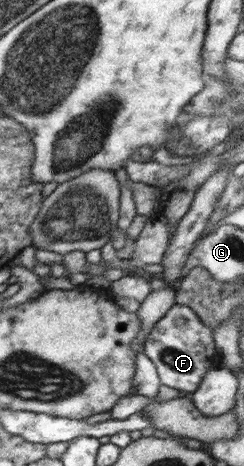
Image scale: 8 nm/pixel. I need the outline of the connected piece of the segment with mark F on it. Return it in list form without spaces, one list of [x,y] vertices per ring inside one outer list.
[[[172,304],[172,308],[155,324],[144,341],[143,355],[154,365],[162,385],[180,393],[192,393],[206,371],[219,366],[215,354],[212,329],[204,326],[185,306]]]

